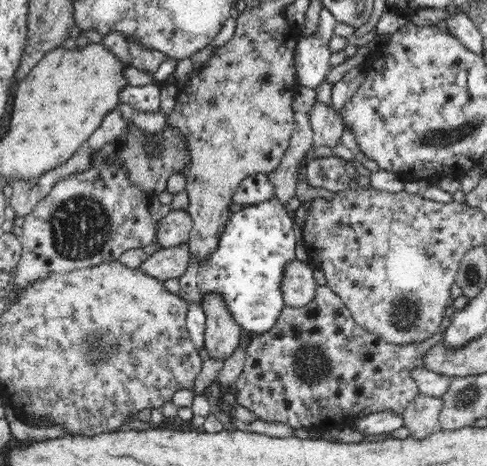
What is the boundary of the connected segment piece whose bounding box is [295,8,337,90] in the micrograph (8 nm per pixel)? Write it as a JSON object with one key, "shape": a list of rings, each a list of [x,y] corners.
{"shape":[[[323,8],[318,34],[308,38],[296,36],[298,48],[295,52],[295,72],[299,86],[315,90],[325,81],[332,67],[329,43],[333,38],[332,30],[336,24],[333,16]]]}

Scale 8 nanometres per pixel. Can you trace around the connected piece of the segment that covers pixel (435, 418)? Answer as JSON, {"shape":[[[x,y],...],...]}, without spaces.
{"shape":[[[417,394],[401,414],[409,434],[414,438],[426,438],[439,429],[439,416],[443,407],[440,397]]]}

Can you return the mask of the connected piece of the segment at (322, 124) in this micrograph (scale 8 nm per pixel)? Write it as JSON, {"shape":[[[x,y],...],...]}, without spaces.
{"shape":[[[316,102],[310,112],[310,125],[313,130],[313,146],[329,146],[335,147],[342,144],[342,128],[345,124],[341,116],[332,108],[324,106],[324,104]]]}

